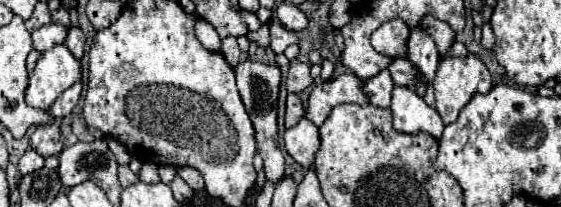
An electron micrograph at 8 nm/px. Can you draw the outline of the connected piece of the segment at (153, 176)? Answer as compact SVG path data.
M154 162L143 163L138 176L140 181L149 184L160 182L158 165L154 164Z

